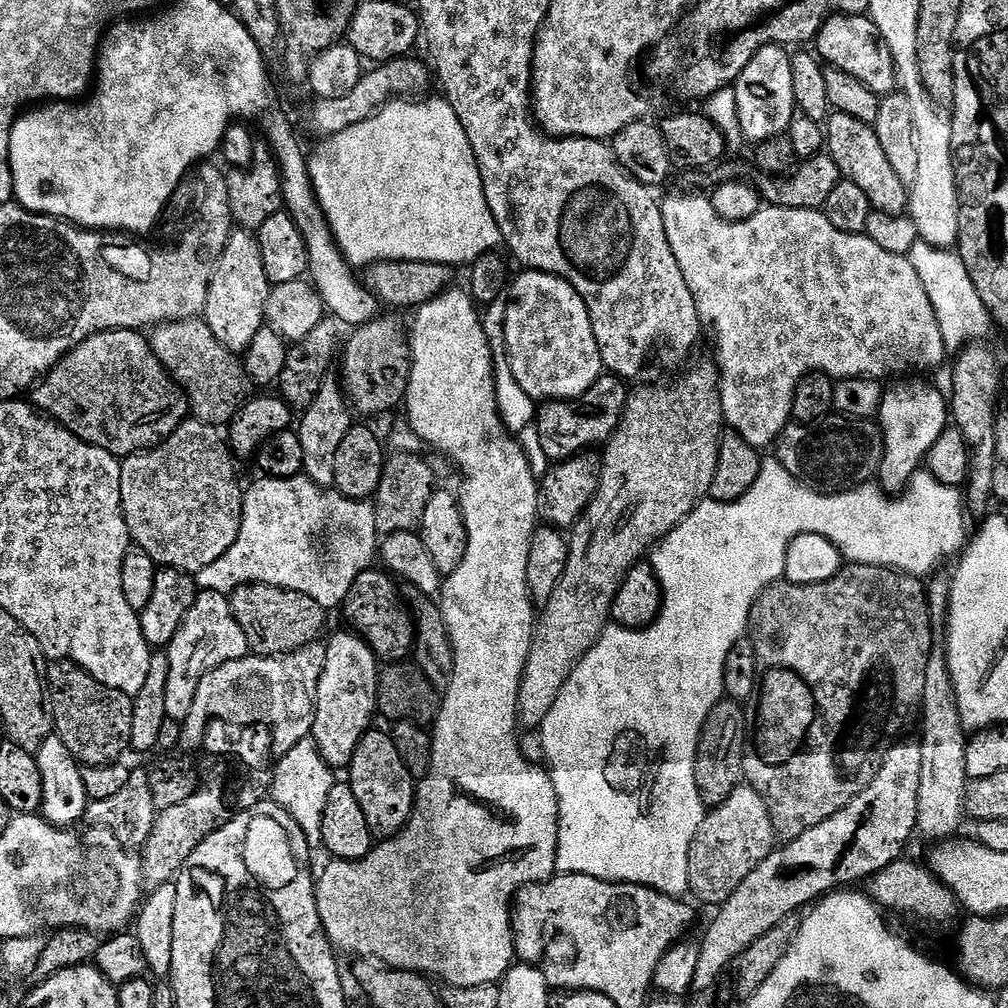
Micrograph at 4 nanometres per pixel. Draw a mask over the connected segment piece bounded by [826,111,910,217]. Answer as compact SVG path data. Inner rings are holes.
M833 111L826 120L826 148L834 162L840 166L843 175L853 180L858 186L862 186L862 190L866 190L872 207L877 213L884 213L890 217L903 216L908 212L908 202L910 206L910 188L904 185L903 178L896 173L897 165L888 156L888 151L883 146L881 133L878 134L876 131L873 125L862 122L858 118L850 118L850 114Z

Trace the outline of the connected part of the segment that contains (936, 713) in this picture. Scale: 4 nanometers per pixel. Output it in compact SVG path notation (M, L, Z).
M936 708L929 714L928 720L936 731L936 744L940 749L931 753L930 767L926 772L926 779L920 796L920 814L918 832L922 837L929 836L932 842L943 842L955 837L956 832L964 824L968 795L970 793L970 777L968 775L968 753L965 741L960 741L956 733L958 716L955 711L948 708Z

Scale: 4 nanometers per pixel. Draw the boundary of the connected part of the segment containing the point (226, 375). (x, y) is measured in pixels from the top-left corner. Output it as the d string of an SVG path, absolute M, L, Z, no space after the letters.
M203 319L175 320L173 324L155 325L150 332L150 343L153 354L188 397L190 412L195 419L217 426L227 425L236 419L237 412L249 399L250 379L241 357L226 350L226 346L214 338L210 326Z

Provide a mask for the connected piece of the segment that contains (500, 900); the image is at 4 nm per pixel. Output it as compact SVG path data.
M449 290L443 292L438 298L426 302L421 308L415 309L416 321L410 328L410 355L412 357L412 373L408 379L408 392L404 395L403 407L408 408L406 423L409 428L420 436L423 443L429 448L437 448L444 456L449 456L458 467L464 471L464 493L459 493L460 508L464 512L464 525L468 531L468 549L466 558L458 570L447 573L442 584L442 591L438 603L448 633L452 638L452 648L456 651L456 671L452 677L452 684L443 693L440 713L435 718L434 727L430 735L432 739L432 764L424 779L419 781L416 790L416 807L408 824L398 835L377 843L372 853L360 860L329 859L324 873L319 873L316 880L316 901L320 921L324 926L324 933L328 936L333 949L341 953L349 952L356 958L367 958L372 962L379 962L393 970L414 972L425 977L437 976L445 980L445 985L454 988L477 988L487 984L496 984L504 979L511 971L516 955L516 929L514 927L514 901L518 893L527 888L529 884L542 884L557 875L556 859L559 856L560 846L560 802L554 788L551 775L543 767L531 764L524 757L520 749L520 740L516 737L516 720L520 707L520 683L526 670L526 662L530 658L532 637L536 635L538 623L538 608L528 589L528 563L530 562L530 546L532 535L538 527L538 513L542 508L542 488L536 485L538 476L533 472L528 462L527 455L515 435L509 433L507 426L500 416L499 402L496 396L497 365L492 362L494 345L487 334L485 321L476 313L478 304L467 291L456 292Z

